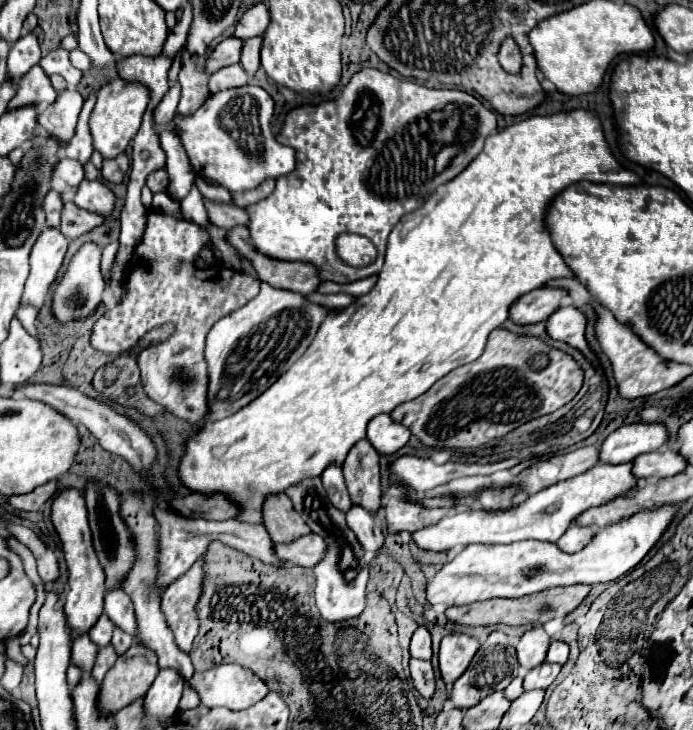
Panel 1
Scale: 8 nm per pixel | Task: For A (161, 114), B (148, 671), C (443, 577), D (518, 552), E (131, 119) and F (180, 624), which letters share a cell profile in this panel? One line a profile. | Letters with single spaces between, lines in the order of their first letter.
A
B
C D
E
F

